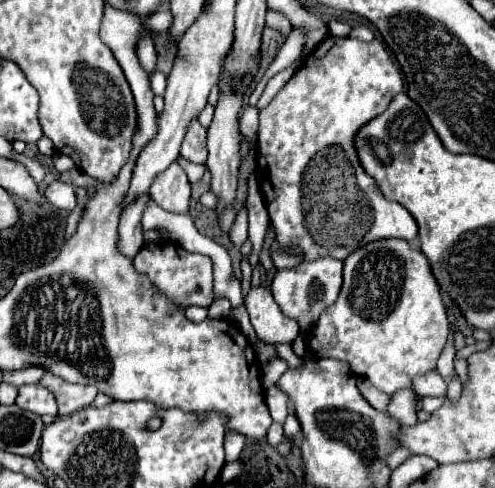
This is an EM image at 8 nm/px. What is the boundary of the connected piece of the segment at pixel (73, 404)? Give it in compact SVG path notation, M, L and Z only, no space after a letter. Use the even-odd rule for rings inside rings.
M45 373L39 383L49 385L49 389L53 389L53 393L57 397L59 415L69 415L69 413L75 413L77 409L83 409L83 407L91 405L95 395L97 395L95 387L71 385L71 383L65 383L63 379L59 379L51 373Z

